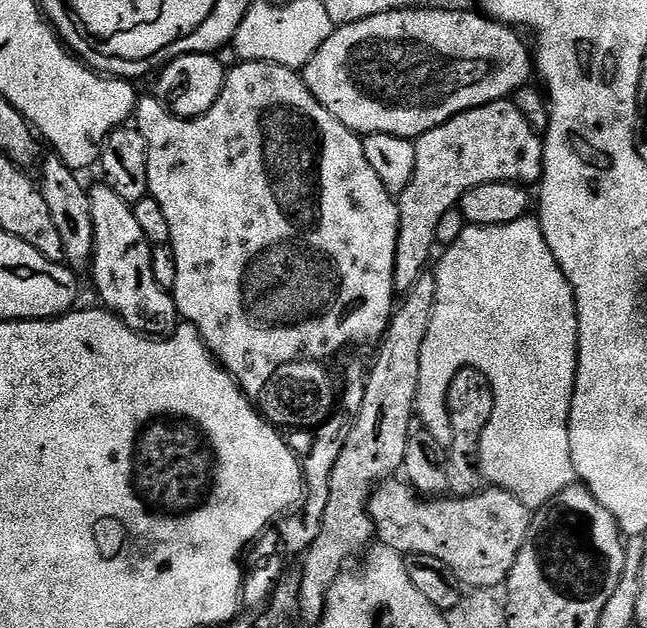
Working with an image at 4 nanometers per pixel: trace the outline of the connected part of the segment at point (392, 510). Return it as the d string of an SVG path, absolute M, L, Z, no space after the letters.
M389 478L374 493L374 536L379 543L401 554L430 554L446 566L468 588L494 587L505 583L526 542L533 513L514 494L495 486L485 487L477 496L428 499L417 494L403 479Z

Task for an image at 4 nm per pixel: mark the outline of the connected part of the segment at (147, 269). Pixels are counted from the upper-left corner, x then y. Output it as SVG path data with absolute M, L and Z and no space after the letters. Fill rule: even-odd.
M106 186L92 188L90 197L90 218L94 220L94 254L90 265L90 277L96 292L100 295L99 303L109 312L116 313L130 330L141 333L149 338L164 338L176 331L178 327L178 313L176 302L172 298L171 291L154 279L152 266L153 244L148 241L146 234L138 227L138 222L132 213L132 205L118 198L114 190Z

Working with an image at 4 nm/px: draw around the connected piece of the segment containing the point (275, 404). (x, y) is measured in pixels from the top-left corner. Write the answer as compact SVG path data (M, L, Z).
M295 360L278 370L262 386L258 397L258 411L273 428L277 430L299 430L301 428L315 429L316 425L323 424L334 411L334 405L338 400L337 385L332 385L332 380L328 377L328 372L323 363L318 360Z

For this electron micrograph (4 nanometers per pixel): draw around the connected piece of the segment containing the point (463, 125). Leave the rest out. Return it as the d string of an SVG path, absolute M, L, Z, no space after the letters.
M511 99L495 100L486 106L478 106L472 108L469 112L463 112L453 118L447 120L442 126L438 126L434 130L430 130L426 134L415 137L416 157L414 158L414 178L410 178L410 186L406 186L406 190L398 198L400 205L400 225L398 226L398 250L394 254L394 286L397 293L403 294L409 292L414 286L414 282L418 282L418 278L425 275L428 259L432 256L432 248L434 249L434 241L436 239L436 227L438 221L442 218L442 214L453 211L459 205L460 199L466 194L466 190L470 190L474 186L482 186L486 182L502 182L503 184L523 184L532 186L539 181L544 174L544 146L542 143L541 133L535 132L530 126L530 122L526 122L526 118L522 118L522 110L518 110L518 106Z

